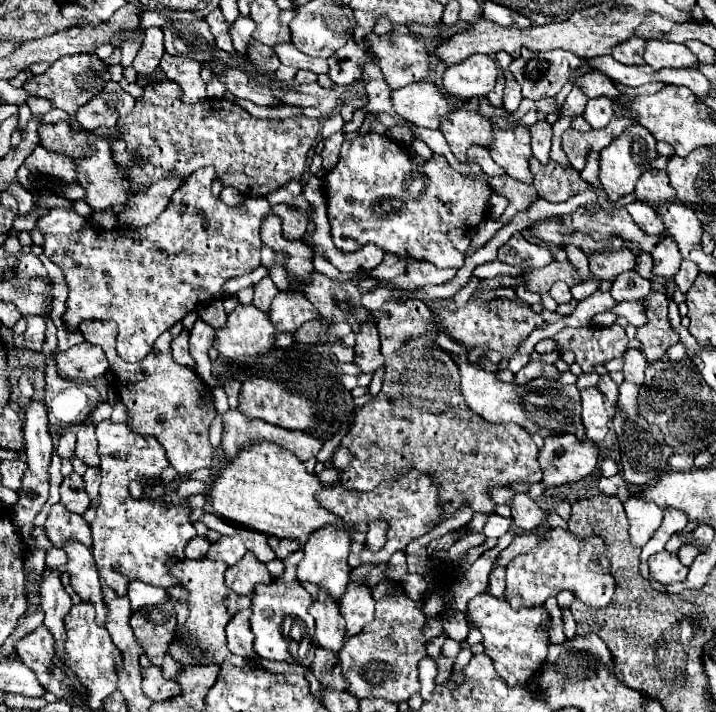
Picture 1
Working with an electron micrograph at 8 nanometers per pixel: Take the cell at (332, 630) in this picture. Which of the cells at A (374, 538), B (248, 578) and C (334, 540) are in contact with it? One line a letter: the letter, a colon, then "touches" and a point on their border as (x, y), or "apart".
A: apart
B: apart
C: touches (328, 592)

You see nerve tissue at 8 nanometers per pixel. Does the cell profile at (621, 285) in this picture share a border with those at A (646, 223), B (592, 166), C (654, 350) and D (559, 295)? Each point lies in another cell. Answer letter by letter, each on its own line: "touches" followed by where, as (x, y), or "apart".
A: apart
B: apart
C: touches (647, 296)
D: apart

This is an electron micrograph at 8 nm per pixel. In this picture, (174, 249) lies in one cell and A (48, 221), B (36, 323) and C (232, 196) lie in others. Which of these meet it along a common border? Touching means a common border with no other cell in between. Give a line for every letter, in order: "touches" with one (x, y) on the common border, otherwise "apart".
A: touches (66, 234)
B: apart
C: touches (229, 205)

